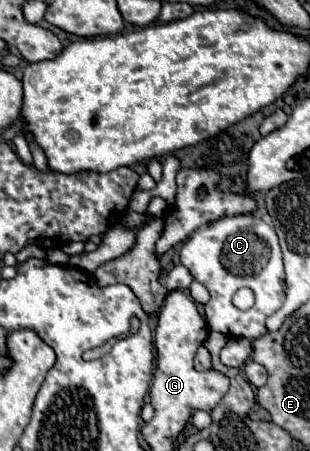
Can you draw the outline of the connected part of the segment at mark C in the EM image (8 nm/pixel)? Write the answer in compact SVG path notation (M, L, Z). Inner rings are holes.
M244 214L234 218L220 218L208 226L198 228L180 248L180 264L190 270L196 282L204 284L210 292L210 302L204 306L204 316L210 330L222 332L224 336L242 336L256 340L264 336L266 318L274 314L284 300L284 268L278 236L272 226L264 224L256 216ZM220 256L222 270L216 270ZM240 288L250 288L256 296L256 304L242 312L234 308L232 296Z

